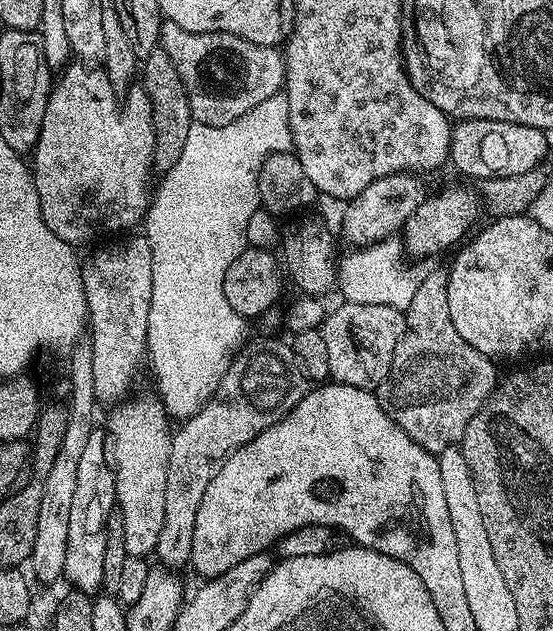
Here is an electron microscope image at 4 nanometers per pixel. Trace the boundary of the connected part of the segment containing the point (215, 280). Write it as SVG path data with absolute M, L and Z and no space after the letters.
M283 92L272 95L271 98L264 99L259 105L253 107L243 114L242 118L237 118L235 122L228 123L225 127L211 127L206 124L194 122L191 131L187 134L187 139L183 146L183 151L175 166L169 168L164 175L164 180L159 188L159 192L154 193L150 206L146 212L146 219L143 224L146 238L150 242L153 266L153 291L151 295L151 310L148 315L147 323L147 364L153 367L153 372L157 375L156 391L165 404L165 409L169 411L170 417L174 421L184 422L190 420L204 404L211 399L213 391L219 386L223 374L229 368L229 361L238 355L239 349L246 343L245 336L246 317L241 316L227 302L227 294L223 294L223 282L226 281L226 273L233 260L249 246L247 243L247 227L253 212L260 209L258 180L260 170L265 159L261 157L261 148L264 144L275 144L275 141L287 140L290 136L289 111L287 110L287 98Z

